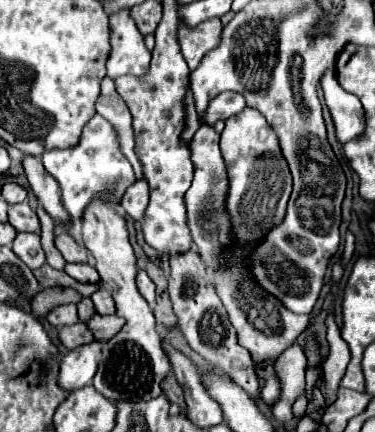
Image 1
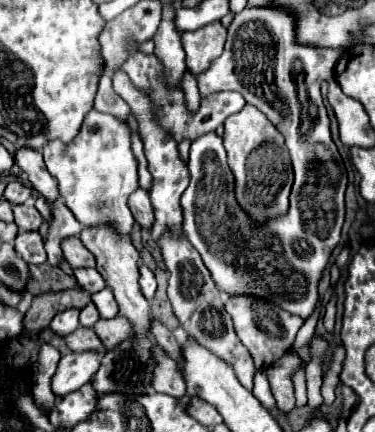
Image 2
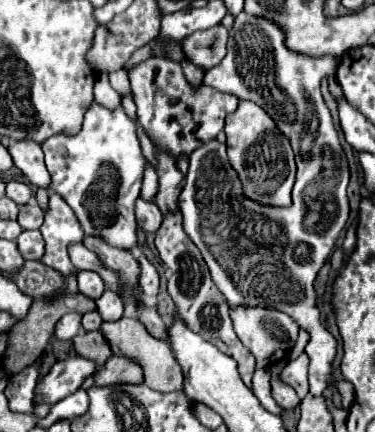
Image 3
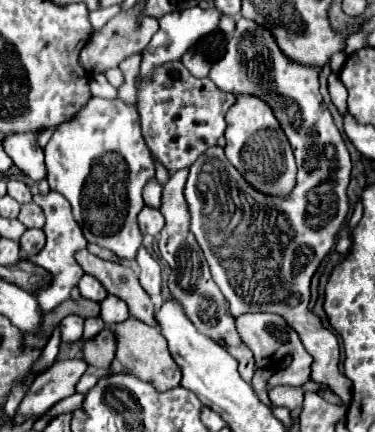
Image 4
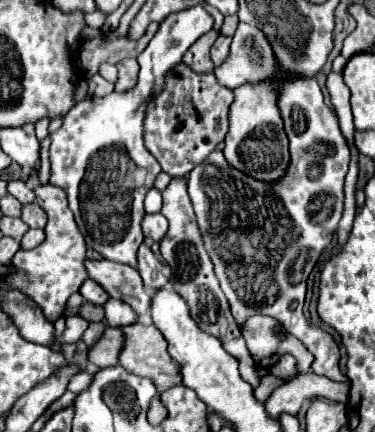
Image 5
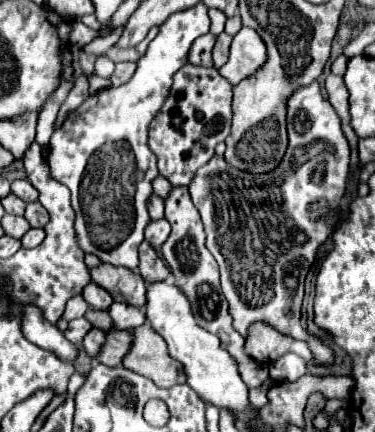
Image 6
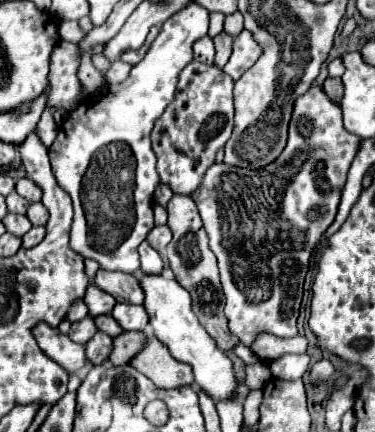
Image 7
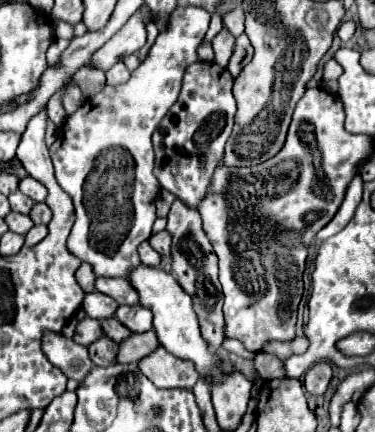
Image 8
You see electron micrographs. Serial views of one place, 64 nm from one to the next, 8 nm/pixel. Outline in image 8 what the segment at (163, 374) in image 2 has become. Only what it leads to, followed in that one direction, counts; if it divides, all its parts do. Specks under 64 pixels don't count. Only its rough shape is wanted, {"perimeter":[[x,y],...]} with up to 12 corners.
{"perimeter":[[162,346],[138,366],[158,388],[192,390],[190,360]]}

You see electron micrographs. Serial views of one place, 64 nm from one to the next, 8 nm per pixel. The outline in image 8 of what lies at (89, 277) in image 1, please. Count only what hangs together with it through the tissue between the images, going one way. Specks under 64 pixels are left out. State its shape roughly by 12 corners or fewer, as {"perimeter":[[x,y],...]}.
{"perimeter":[[92,292],[84,296],[82,310],[88,318],[112,318],[116,300]]}

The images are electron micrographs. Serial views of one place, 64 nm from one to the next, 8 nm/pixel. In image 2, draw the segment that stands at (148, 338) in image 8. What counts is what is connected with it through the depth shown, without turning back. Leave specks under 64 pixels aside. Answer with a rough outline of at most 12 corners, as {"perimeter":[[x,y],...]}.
{"perimeter":[[78,328],[64,338],[74,352],[106,354],[92,328]]}

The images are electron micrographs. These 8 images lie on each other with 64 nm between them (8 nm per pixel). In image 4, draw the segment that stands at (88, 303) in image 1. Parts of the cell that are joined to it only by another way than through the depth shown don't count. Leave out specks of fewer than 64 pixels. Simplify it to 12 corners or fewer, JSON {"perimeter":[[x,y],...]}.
{"perimeter":[[100,318],[86,320],[82,340],[94,338],[106,324]]}

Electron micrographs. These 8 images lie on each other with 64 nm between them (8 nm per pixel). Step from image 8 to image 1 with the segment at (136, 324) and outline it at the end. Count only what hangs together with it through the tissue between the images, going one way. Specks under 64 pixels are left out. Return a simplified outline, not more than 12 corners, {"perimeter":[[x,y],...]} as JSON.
{"perimeter":[[106,288],[92,294],[100,316],[116,312],[114,298]]}

